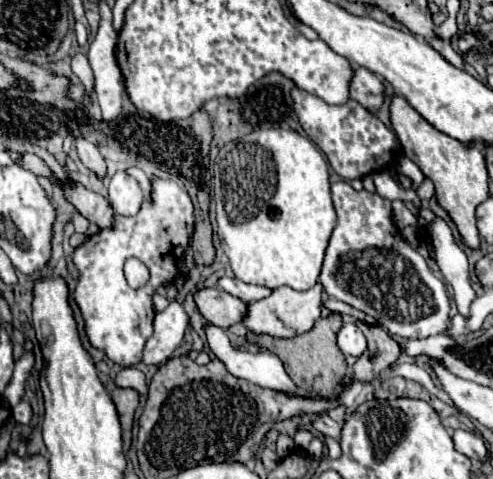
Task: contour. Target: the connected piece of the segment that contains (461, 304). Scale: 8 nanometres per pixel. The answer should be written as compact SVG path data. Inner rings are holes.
M434 218L432 222L432 242L436 248L436 264L446 278L446 282L452 286L454 292L454 302L458 312L468 318L470 316L470 306L476 300L476 294L470 286L470 272L468 272L468 260L462 248L454 242L450 226Z

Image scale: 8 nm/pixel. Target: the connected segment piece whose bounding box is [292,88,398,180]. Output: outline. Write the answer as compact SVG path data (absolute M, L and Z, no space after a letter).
M300 88L292 92L292 98L296 102L296 112L304 132L312 142L316 142L322 148L334 172L344 180L364 178L372 172L386 170L394 164L394 152L398 148L396 134L390 128L386 128L374 114L368 114L368 110L364 110L358 102L348 100L344 106L330 106L324 100L314 98L312 94Z

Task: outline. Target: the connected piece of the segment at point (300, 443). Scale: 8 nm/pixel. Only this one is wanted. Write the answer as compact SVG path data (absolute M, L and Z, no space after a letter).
M298 430L296 434L294 434L294 444L296 444L296 448L298 450L306 450L308 448L308 444L312 442L312 432L310 430Z

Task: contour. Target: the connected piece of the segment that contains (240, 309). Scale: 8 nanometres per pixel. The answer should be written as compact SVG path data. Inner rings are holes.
M202 288L196 292L194 298L202 316L214 326L228 328L248 316L248 304L224 290Z

